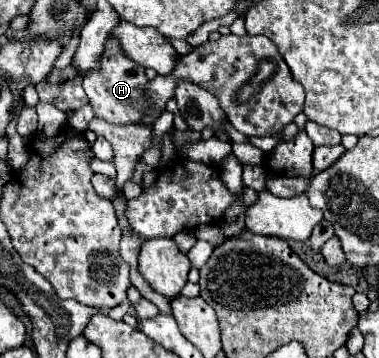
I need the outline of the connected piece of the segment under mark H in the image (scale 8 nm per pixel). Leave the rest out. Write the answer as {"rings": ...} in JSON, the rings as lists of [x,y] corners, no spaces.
{"rings":[[[114,38],[106,40],[106,48],[100,60],[100,68],[90,72],[84,78],[84,92],[90,98],[90,104],[94,108],[94,114],[106,122],[112,124],[136,124],[142,116],[144,116],[144,108],[146,108],[146,98],[144,98],[144,88],[146,88],[146,76],[144,76],[144,68],[138,66],[134,60],[126,58],[118,46],[118,42],[114,42]]]}

